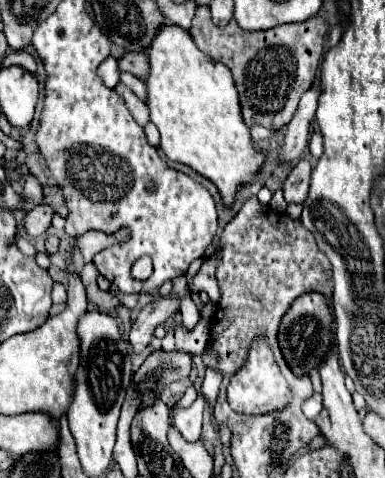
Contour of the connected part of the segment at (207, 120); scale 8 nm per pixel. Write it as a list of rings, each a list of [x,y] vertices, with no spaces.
[[[164,25],[146,53],[150,57],[150,75],[144,81],[148,85],[146,103],[152,123],[162,135],[160,149],[170,161],[188,165],[212,181],[222,195],[224,207],[232,207],[240,187],[256,181],[266,155],[252,141],[250,129],[242,119],[230,69],[202,53],[190,33],[176,25]]]

